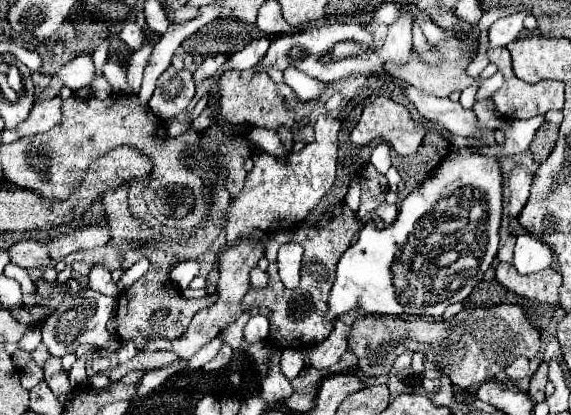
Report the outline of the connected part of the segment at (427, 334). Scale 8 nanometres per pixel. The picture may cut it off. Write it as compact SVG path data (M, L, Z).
M499 304L493 308L465 308L449 320L423 320L419 316L361 316L349 332L349 350L357 354L359 368L367 376L387 374L393 360L411 350L423 352L435 368L449 376L459 388L481 384L503 372L513 358L535 358L539 354L539 330L525 320L525 312L517 304Z

